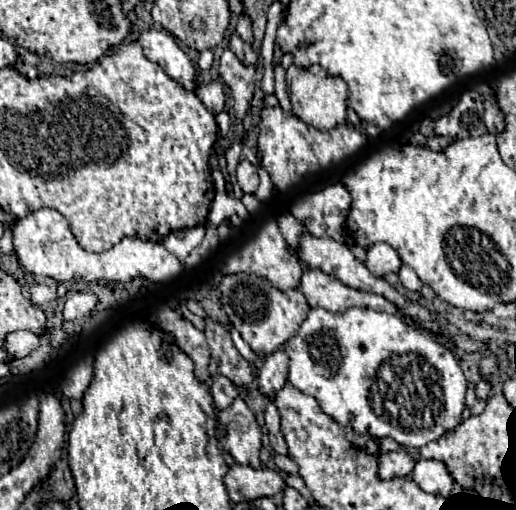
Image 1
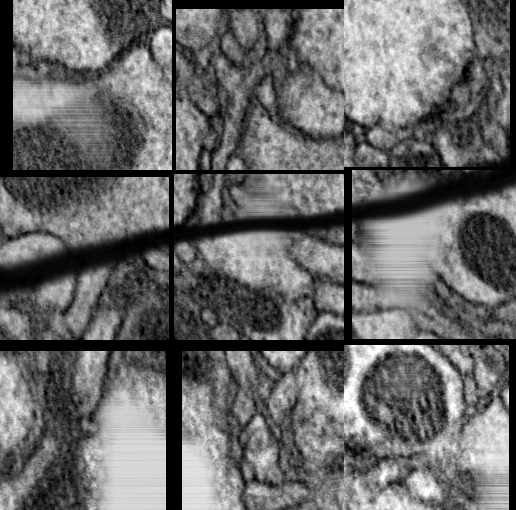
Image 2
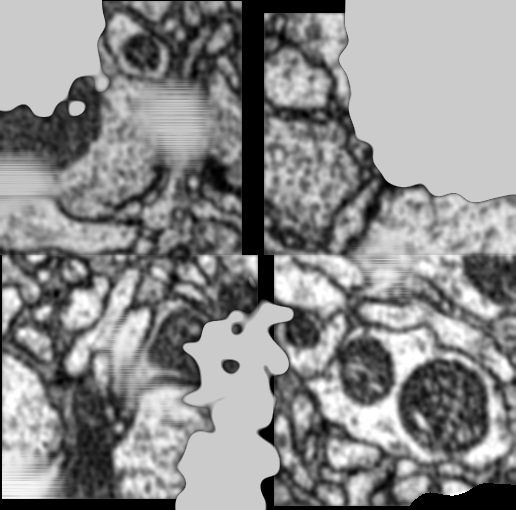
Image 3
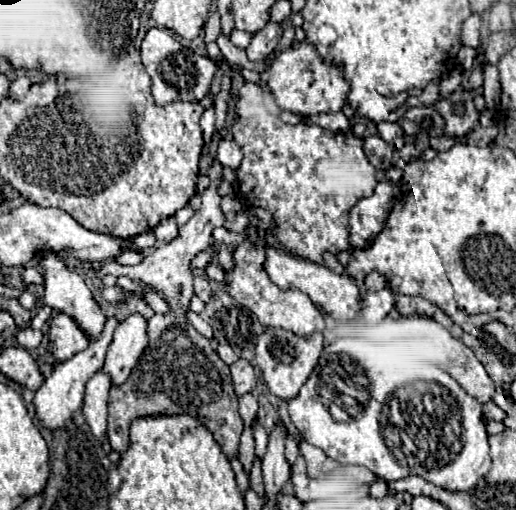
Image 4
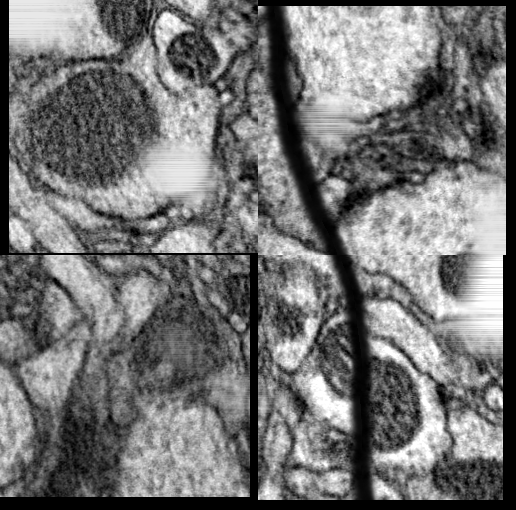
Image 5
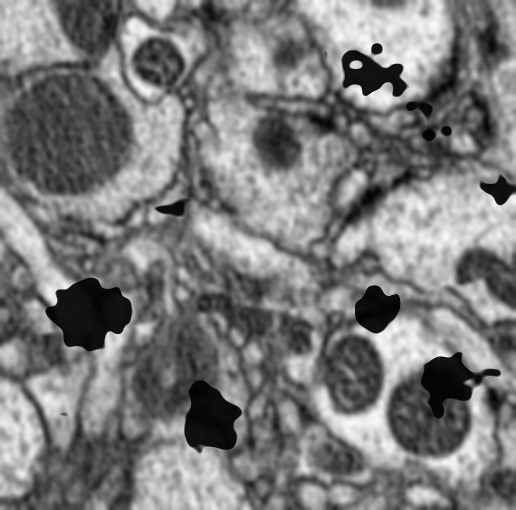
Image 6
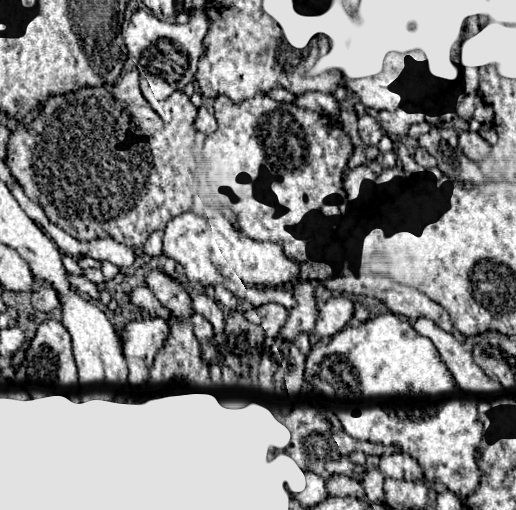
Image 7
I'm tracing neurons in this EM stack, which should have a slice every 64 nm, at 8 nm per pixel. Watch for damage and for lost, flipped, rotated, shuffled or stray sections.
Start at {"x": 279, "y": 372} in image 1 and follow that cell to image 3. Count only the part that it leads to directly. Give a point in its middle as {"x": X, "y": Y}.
{"x": 303, "y": 409}

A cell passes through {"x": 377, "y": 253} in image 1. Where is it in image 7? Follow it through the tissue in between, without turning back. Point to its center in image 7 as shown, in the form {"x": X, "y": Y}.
{"x": 335, "y": 314}

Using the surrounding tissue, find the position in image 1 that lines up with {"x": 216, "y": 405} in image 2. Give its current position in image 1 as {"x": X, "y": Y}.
{"x": 195, "y": 384}

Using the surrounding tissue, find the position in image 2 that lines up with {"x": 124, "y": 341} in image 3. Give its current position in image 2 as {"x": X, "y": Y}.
{"x": 98, "y": 329}

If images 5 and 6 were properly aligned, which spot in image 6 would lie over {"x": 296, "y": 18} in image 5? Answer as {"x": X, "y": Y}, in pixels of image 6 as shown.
{"x": 323, "y": 10}

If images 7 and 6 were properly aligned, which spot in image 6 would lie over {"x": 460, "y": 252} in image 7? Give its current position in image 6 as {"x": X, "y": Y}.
{"x": 452, "y": 248}

